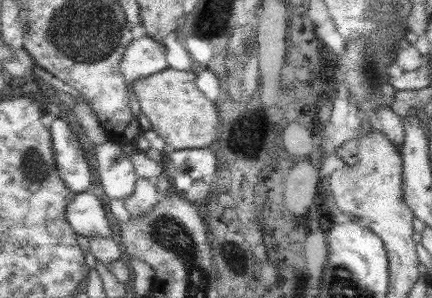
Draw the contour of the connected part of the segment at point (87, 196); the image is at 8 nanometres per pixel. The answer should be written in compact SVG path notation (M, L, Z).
M90 190L75 193L73 202L66 207L66 219L75 233L91 237L112 237L101 200Z

